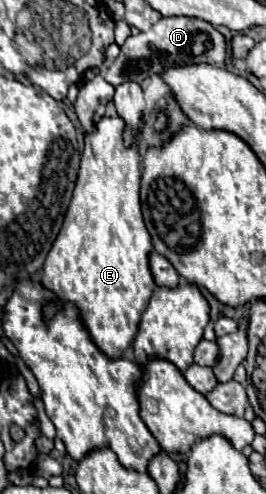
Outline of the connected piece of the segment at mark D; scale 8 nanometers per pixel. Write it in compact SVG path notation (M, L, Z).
M161 17L155 25L151 25L149 31L131 35L125 41L119 57L105 73L105 79L113 87L125 81L141 83L147 77L161 75L161 71L165 71L167 67L183 67L195 63L223 65L225 57L227 57L227 41L211 23L191 17Z

